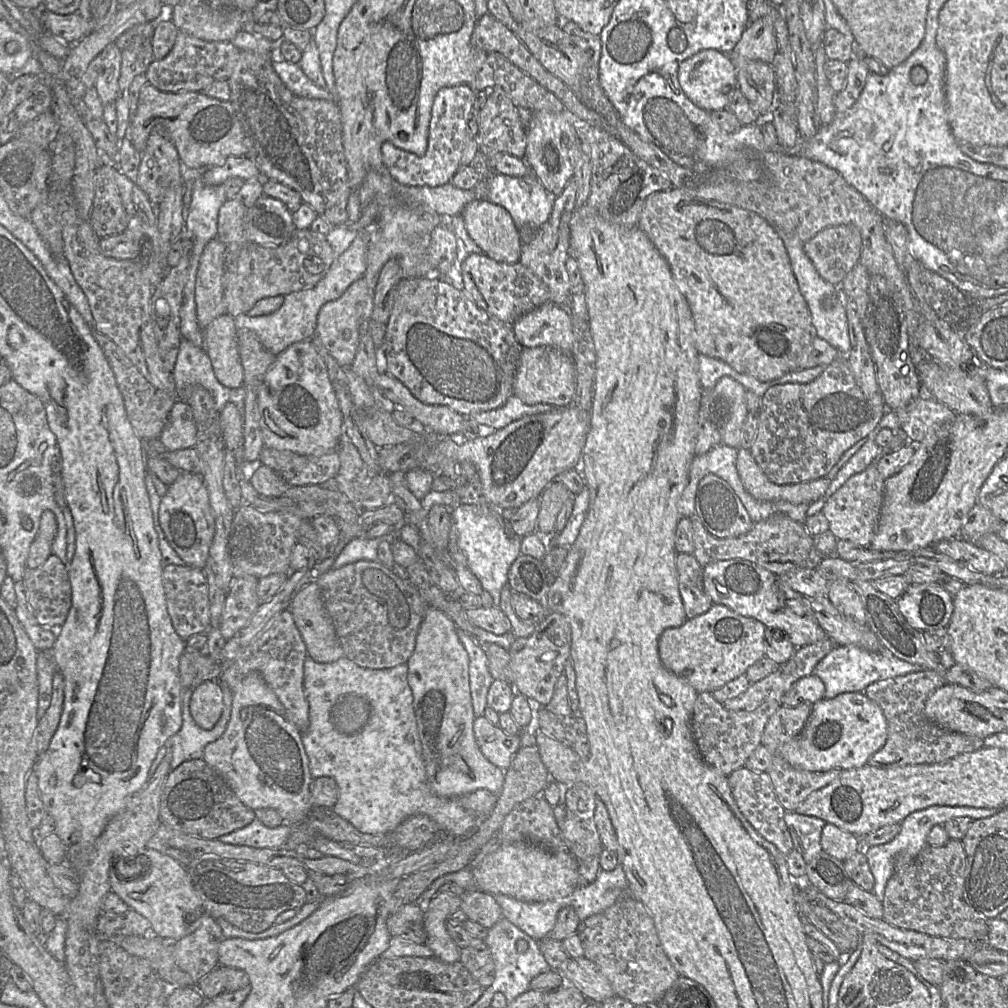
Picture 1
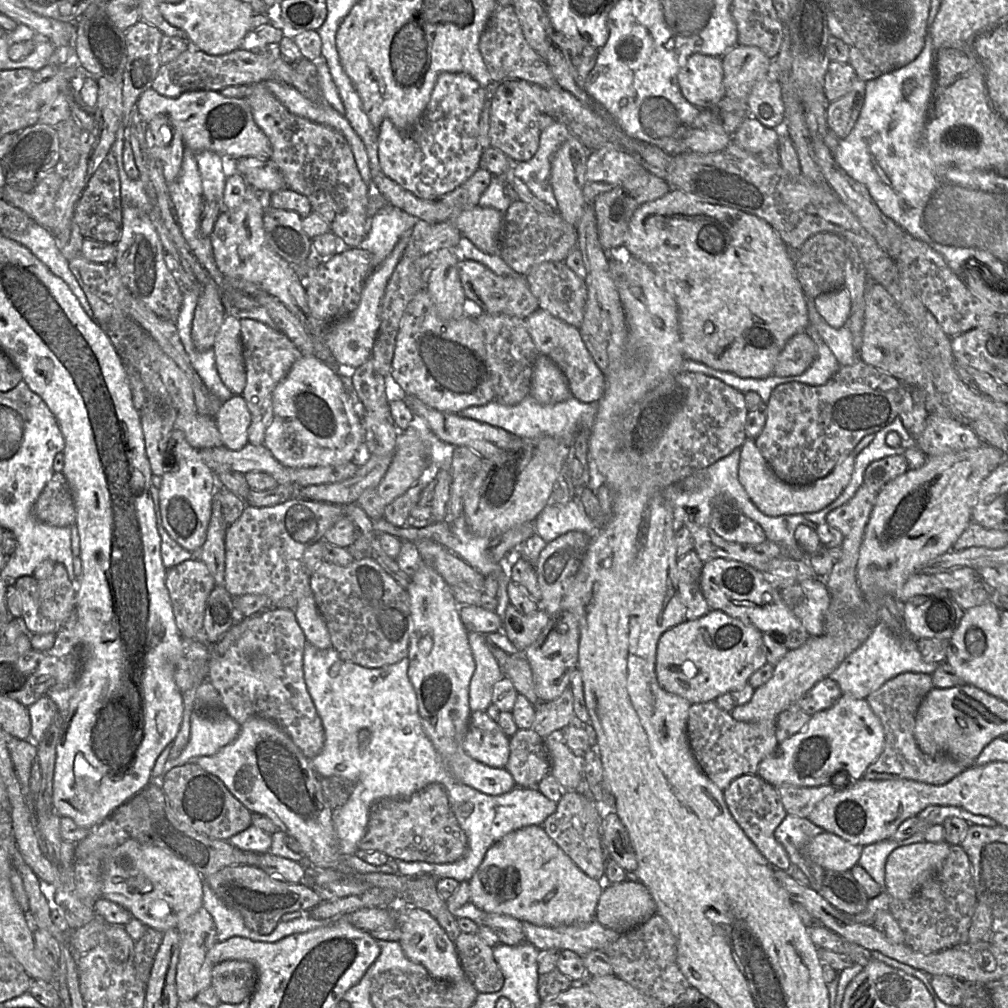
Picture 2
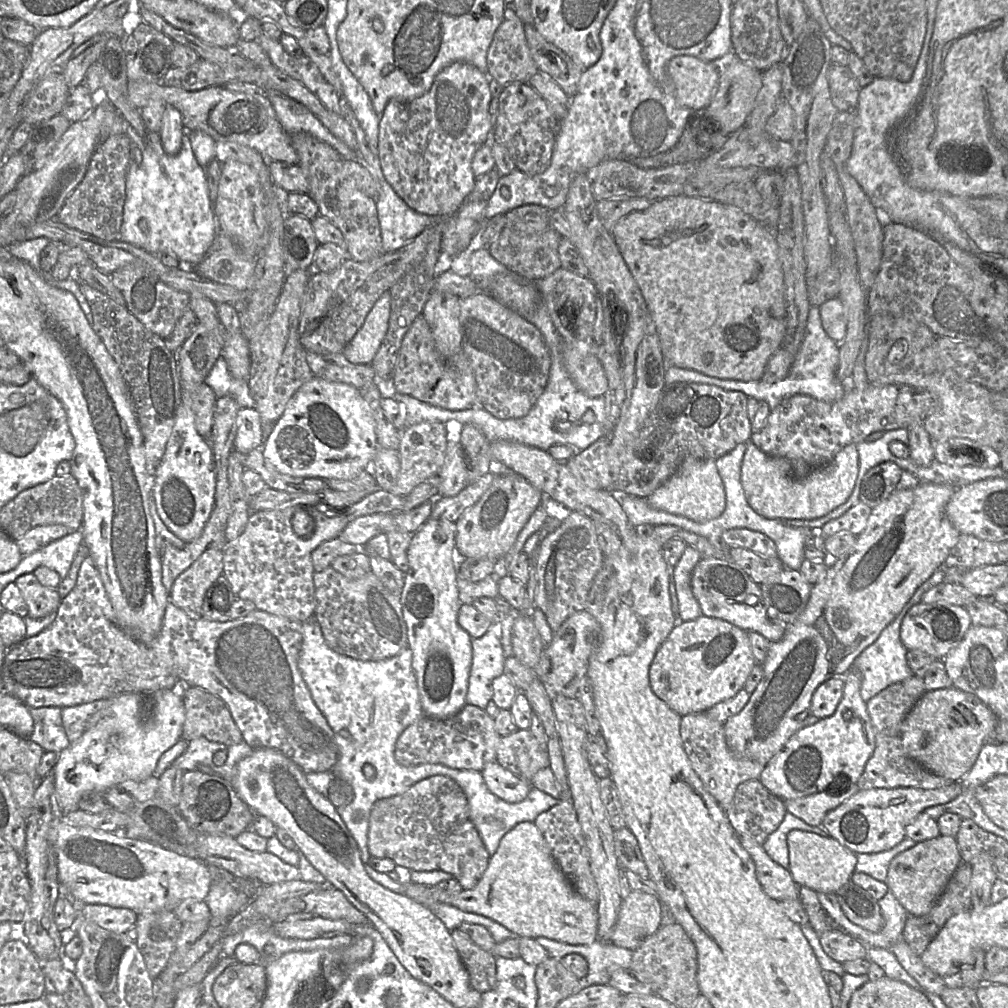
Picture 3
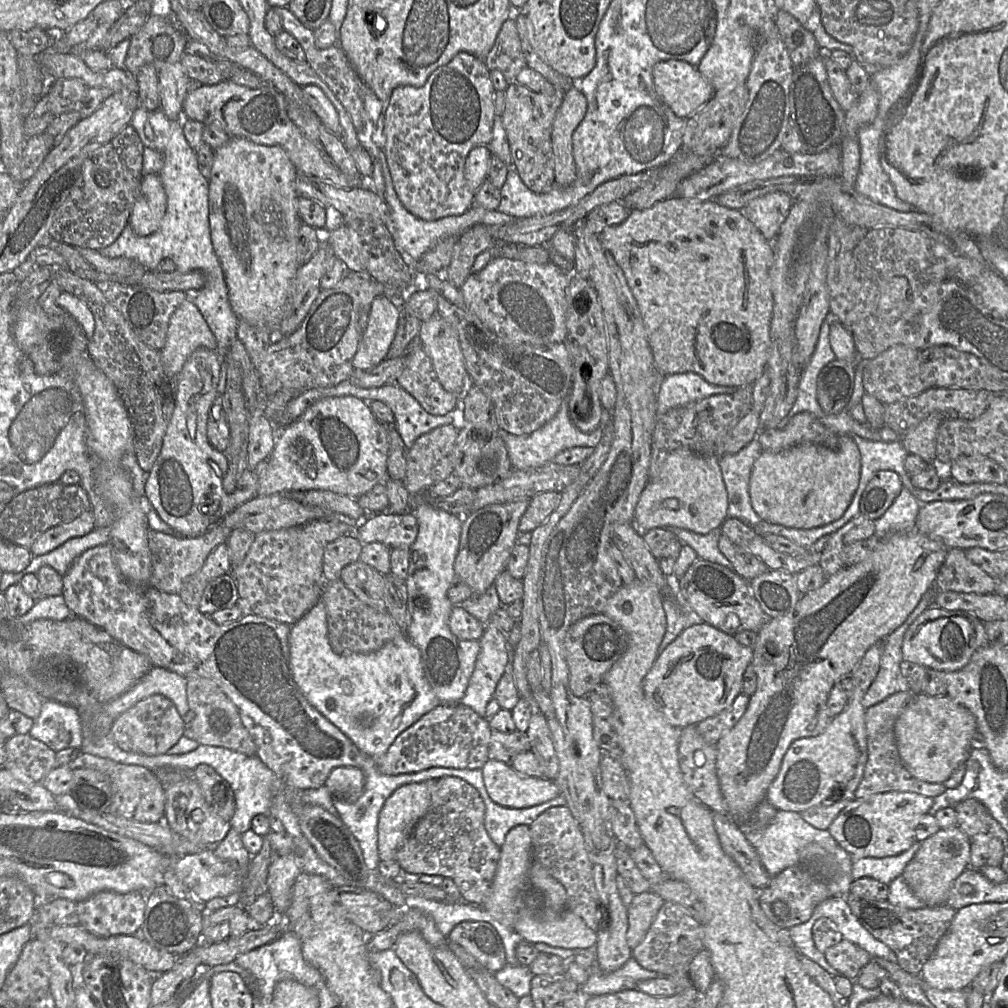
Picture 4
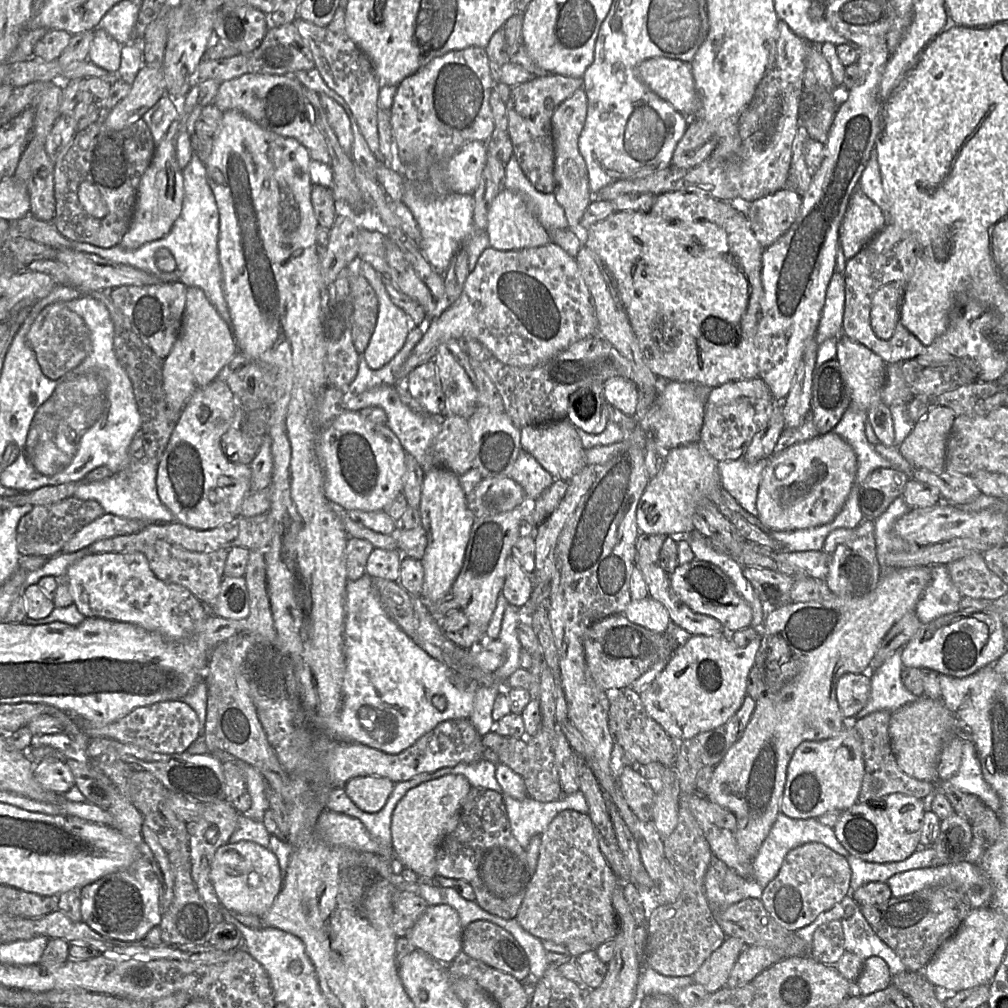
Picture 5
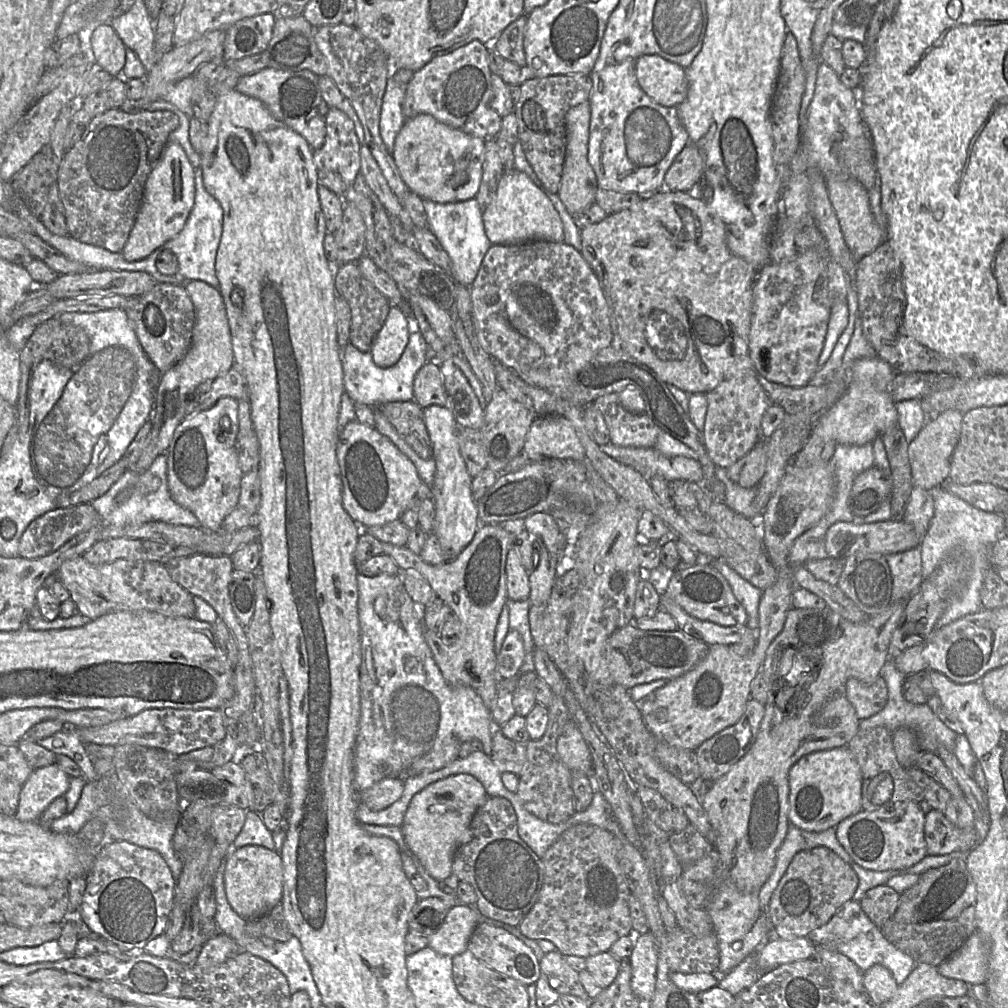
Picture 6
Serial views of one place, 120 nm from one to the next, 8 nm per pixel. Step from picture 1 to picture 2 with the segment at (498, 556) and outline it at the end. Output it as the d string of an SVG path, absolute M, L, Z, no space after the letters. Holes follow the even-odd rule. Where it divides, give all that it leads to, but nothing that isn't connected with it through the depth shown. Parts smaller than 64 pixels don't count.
M462 513L454 523L449 524L446 520L441 522L435 522L425 527L411 527L405 524L403 527L396 527L384 518L379 520L372 520L374 529L379 532L386 532L392 534L401 540L416 541L419 539L428 539L434 541L461 559L466 561L469 565L475 568L484 577L488 575L495 575L498 582L497 590L497 607L495 609L496 614L502 619L505 616L507 605L509 604L509 597L507 593L507 586L511 580L511 560L513 560L513 554L507 554L499 562L493 562L489 558L488 547L491 539L475 535L468 527L464 513Z

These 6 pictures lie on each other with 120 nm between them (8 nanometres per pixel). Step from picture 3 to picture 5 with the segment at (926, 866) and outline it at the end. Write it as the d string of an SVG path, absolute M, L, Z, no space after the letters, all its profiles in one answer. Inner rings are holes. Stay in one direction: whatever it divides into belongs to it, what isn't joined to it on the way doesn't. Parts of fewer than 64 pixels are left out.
M954 813L941 821L940 834L932 845L935 852L932 867L963 861L972 840L972 824L963 817Z

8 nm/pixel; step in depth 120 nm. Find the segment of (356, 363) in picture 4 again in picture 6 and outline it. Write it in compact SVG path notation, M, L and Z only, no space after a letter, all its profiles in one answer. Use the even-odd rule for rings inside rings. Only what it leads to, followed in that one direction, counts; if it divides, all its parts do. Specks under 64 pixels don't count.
M391 305L370 350L372 359L378 367L387 368L398 362L408 343L412 328L412 320L407 312L402 307Z

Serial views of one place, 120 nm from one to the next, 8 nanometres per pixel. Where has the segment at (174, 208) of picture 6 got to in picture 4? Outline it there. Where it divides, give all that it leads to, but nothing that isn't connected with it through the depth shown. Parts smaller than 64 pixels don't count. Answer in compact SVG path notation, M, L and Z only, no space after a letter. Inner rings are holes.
M159 174L144 175L129 224L139 236L153 234L166 213L167 197Z

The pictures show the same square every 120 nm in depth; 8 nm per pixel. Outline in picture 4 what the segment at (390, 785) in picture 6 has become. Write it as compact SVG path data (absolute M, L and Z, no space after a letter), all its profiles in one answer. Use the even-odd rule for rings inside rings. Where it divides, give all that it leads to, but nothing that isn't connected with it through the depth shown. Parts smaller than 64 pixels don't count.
M341 766L334 768L325 785L333 797L344 798L348 803L355 803L363 794L366 774L359 768Z

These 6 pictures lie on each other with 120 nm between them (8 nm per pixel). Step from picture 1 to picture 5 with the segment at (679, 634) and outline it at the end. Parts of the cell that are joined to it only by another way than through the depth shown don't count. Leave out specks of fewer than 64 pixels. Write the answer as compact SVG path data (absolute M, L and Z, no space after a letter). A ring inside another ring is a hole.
M730 635L685 637L663 671L639 693L646 713L677 742L725 724L747 696L747 678L760 643L760 636L745 648L736 647Z

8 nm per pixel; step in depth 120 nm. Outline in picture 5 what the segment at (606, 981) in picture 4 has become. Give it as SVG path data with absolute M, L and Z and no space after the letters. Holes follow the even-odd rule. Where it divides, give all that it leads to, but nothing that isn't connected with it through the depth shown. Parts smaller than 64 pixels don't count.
M643 965L640 967L636 997L638 1001L650 995L673 996L678 990L693 984L691 976L664 976L652 968Z

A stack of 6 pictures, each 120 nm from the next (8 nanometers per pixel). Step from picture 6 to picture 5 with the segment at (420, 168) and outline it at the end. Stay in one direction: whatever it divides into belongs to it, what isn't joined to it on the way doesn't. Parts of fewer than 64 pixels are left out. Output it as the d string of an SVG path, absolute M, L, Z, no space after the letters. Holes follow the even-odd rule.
M486 142L465 144L446 163L445 179L451 193L473 194L487 162Z

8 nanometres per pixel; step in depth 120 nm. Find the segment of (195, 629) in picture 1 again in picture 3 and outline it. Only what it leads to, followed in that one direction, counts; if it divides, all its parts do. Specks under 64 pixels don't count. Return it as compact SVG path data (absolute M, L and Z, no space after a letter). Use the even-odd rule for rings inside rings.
M209 548L175 579L169 592L169 601L191 619L200 619L205 593L221 575L223 550Z

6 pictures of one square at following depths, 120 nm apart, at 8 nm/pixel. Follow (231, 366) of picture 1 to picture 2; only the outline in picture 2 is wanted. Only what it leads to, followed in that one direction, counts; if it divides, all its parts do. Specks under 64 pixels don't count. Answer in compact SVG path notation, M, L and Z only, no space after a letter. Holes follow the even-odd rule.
M226 314L212 347L222 382L234 395L241 395L246 384L246 369L240 335L240 321Z

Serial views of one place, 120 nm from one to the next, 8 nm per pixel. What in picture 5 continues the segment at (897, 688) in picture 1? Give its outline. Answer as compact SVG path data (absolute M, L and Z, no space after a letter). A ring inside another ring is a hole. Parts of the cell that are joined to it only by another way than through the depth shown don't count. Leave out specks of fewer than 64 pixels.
M886 710L872 712L852 722L862 742L863 757L865 762L865 774L862 782L858 801L870 803L870 806L879 806L879 800L883 800L892 793L902 793L918 799L924 799L938 788L938 784L923 781L905 774L898 766L892 750L889 736L889 722L891 713Z

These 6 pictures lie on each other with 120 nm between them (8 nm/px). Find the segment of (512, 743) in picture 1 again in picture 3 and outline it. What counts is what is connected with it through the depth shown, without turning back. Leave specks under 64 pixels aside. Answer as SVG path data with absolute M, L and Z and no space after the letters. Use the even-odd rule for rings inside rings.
M465 704L459 712L445 719L422 715L399 736L394 755L403 766L434 763L453 769L481 772L486 763L496 761L499 739L493 718L485 710Z

